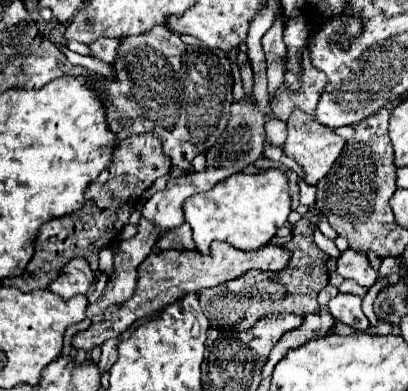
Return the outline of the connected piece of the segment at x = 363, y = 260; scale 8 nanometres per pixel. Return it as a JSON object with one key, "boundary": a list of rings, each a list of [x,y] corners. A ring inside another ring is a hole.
{"boundary":[[[353,249],[341,253],[341,257],[337,259],[337,273],[345,279],[353,279],[357,281],[361,287],[369,289],[377,283],[377,271],[371,267],[369,259],[365,253],[357,253]]]}

